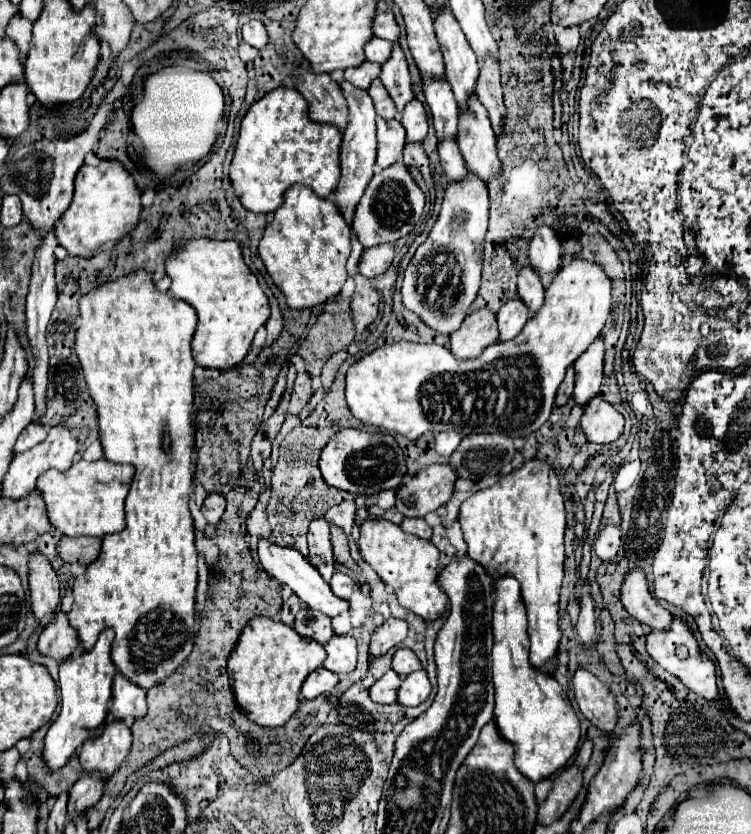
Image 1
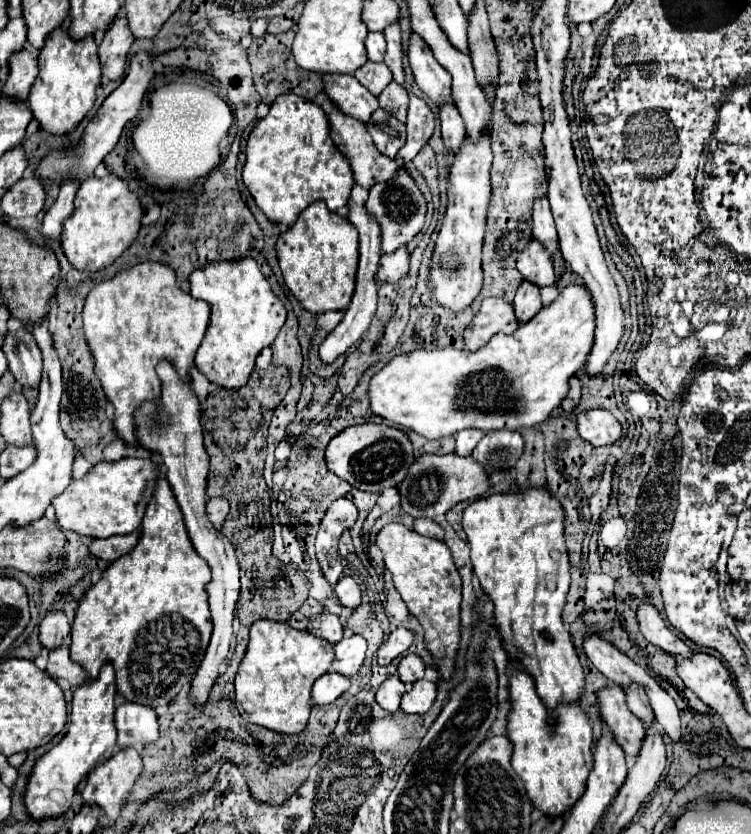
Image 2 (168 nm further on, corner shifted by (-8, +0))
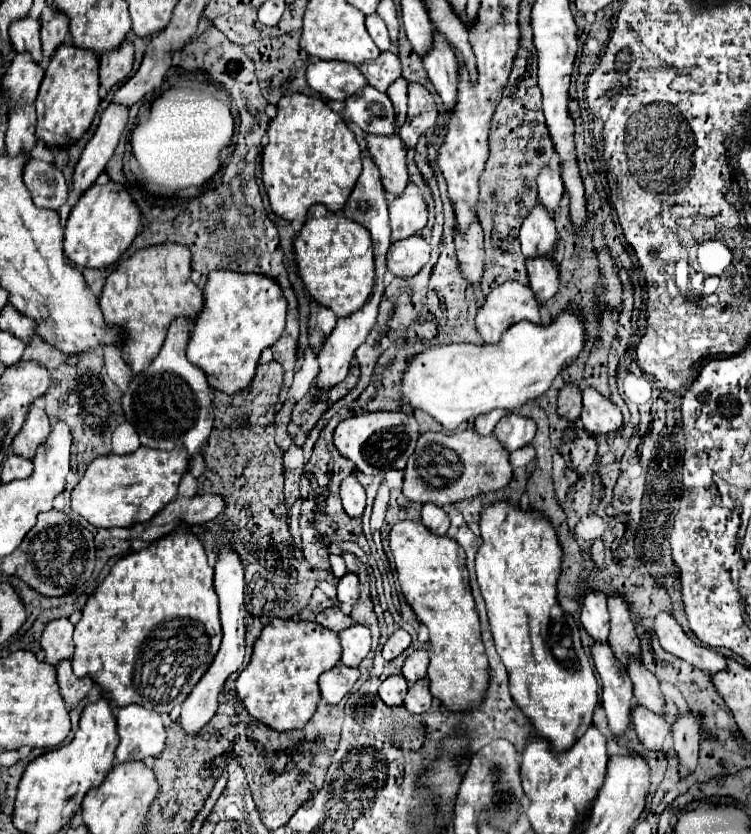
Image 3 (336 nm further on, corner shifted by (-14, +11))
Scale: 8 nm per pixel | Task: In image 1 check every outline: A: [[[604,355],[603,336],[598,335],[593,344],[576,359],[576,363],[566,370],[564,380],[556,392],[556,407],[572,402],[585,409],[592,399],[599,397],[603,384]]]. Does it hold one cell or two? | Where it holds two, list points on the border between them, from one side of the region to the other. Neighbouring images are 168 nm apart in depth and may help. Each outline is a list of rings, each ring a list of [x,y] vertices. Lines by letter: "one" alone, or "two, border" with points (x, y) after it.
A: two, border (573, 365), (574, 385), (570, 396), (571, 401)

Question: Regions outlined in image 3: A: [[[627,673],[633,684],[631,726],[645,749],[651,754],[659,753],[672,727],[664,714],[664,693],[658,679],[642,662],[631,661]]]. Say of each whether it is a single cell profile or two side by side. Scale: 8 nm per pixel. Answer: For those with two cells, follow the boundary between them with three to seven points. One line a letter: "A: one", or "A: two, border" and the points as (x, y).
A: two, border (634, 704), (639, 703), (664, 718)

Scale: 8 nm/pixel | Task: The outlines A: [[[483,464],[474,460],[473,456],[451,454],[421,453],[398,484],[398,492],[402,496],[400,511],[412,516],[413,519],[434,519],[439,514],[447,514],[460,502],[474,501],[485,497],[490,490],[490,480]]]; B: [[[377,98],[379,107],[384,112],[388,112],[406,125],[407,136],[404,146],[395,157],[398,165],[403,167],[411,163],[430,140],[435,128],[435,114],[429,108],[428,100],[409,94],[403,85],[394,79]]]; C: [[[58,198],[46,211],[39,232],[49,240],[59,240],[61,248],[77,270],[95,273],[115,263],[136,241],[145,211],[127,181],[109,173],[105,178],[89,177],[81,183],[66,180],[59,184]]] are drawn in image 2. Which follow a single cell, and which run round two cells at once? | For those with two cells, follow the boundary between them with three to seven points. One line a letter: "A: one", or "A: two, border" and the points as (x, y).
A: one
B: two, border (409, 94), (407, 108), (406, 122)
C: two, border (81, 183), (75, 193), (73, 210), (62, 223), (59, 240)

